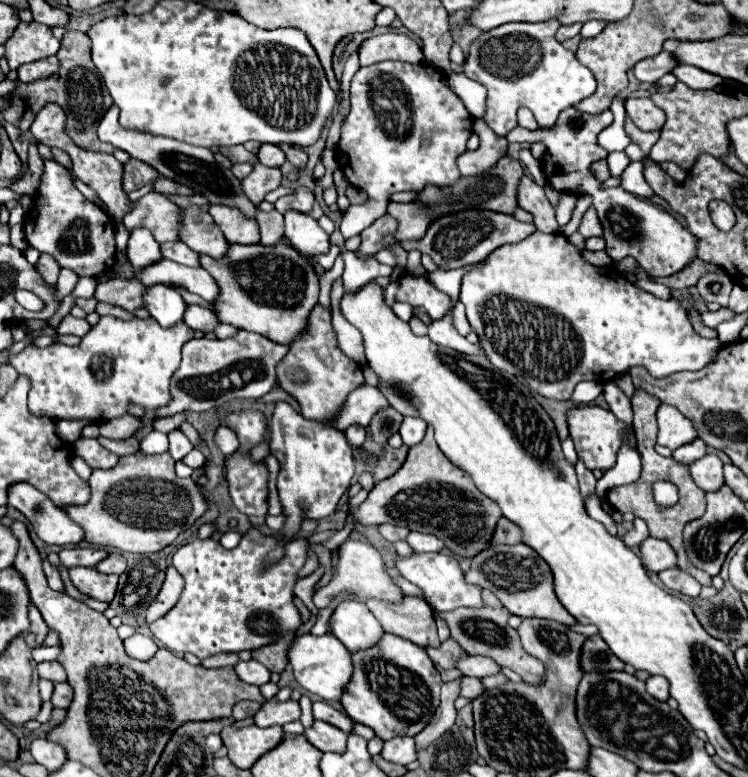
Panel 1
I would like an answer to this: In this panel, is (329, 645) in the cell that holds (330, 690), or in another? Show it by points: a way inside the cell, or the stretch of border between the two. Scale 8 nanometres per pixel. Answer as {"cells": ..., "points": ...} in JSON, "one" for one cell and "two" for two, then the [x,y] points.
{"cells":"one","points":[[335,667]]}

